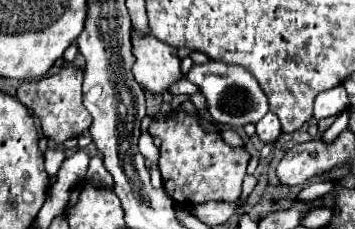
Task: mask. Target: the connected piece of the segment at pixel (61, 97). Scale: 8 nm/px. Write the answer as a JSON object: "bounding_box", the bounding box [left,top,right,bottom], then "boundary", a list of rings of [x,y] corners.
{"bounding_box":[16,64,92,144],"boundary":[[[70,64],[70,66],[64,66],[54,76],[32,80],[32,82],[22,82],[18,88],[18,94],[16,94],[18,100],[28,110],[32,110],[34,116],[38,116],[44,136],[48,136],[56,144],[62,144],[68,138],[80,136],[92,124],[92,116],[82,104],[82,78],[84,78],[84,72]]]}

